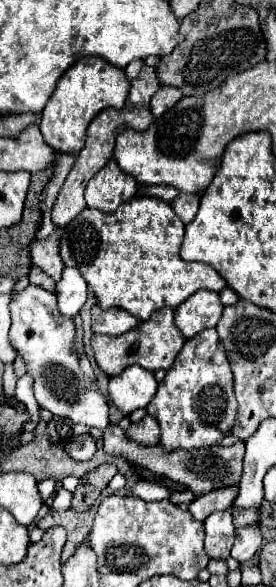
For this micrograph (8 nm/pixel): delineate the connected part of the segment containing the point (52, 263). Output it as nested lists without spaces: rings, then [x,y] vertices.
[[[54,235],[52,239],[42,239],[42,241],[32,241],[30,253],[32,253],[32,263],[40,269],[44,269],[54,281],[60,281],[64,263],[60,259],[60,235]]]

